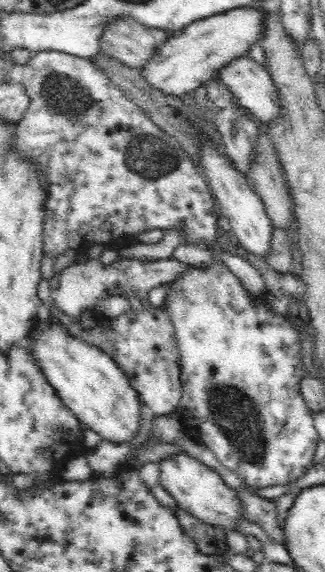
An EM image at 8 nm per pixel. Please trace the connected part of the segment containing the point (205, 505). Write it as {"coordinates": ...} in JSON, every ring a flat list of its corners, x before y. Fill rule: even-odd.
{"coordinates":[[184,451,168,453,168,456,160,457,156,461,158,466,159,484,170,497,178,503,179,509,188,512,191,516,202,520,212,526,223,526,224,528,234,528,236,520,241,518,239,503,234,496,232,488,228,487,221,476,214,469,204,465,194,457,188,456]]}

